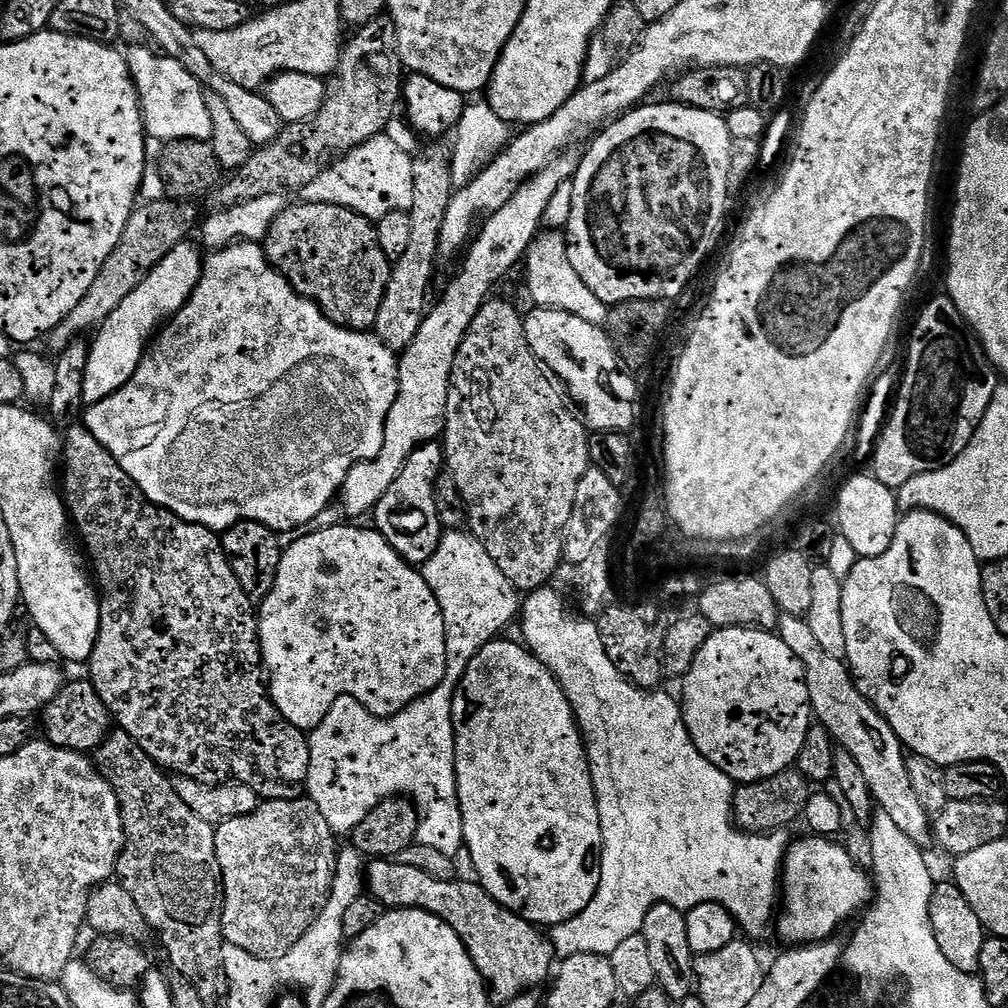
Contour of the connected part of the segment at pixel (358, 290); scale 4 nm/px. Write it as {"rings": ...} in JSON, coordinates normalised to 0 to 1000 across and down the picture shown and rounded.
{"rings":[[[297,201],[283,204],[262,234],[260,245],[266,259],[289,280],[291,288],[297,294],[303,294],[315,302],[332,321],[349,325],[353,329],[372,326],[375,304],[379,304],[390,264],[390,259],[379,252],[379,244],[375,244],[372,221],[359,212],[334,202]]]}

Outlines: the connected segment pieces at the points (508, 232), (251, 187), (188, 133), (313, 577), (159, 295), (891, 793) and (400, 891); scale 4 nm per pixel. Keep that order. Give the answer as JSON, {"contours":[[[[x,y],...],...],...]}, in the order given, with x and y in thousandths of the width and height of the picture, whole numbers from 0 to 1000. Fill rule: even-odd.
{"contours":[[[[571,149],[557,151],[537,171],[527,175],[512,189],[510,196],[502,200],[502,204],[487,211],[475,223],[459,255],[461,258],[456,266],[456,272],[445,282],[440,295],[430,306],[428,303],[424,307],[419,323],[415,323],[415,331],[411,331],[411,339],[407,339],[407,343],[401,346],[396,354],[395,395],[391,395],[391,403],[387,403],[387,411],[383,415],[379,446],[371,456],[360,456],[357,460],[352,460],[343,478],[337,483],[335,500],[342,513],[361,512],[364,508],[366,511],[379,494],[379,490],[387,486],[387,478],[395,474],[407,450],[413,447],[415,442],[428,440],[439,434],[446,371],[454,343],[466,319],[474,312],[474,308],[478,308],[480,299],[489,293],[488,285],[515,258],[517,261],[523,255],[524,246],[538,229],[540,213],[550,192],[557,189],[570,175],[575,164],[576,152],[567,150]]],[[[382,14],[371,18],[367,22],[356,25],[348,33],[347,39],[341,45],[341,51],[337,53],[337,61],[332,71],[329,72],[323,83],[321,100],[311,119],[304,123],[282,123],[279,126],[276,137],[267,143],[259,143],[251,150],[244,162],[237,164],[230,176],[223,178],[205,195],[207,207],[221,208],[231,206],[244,198],[255,198],[260,194],[273,194],[285,191],[285,187],[300,188],[315,175],[319,168],[330,157],[336,157],[342,151],[359,145],[367,137],[378,134],[381,127],[389,119],[393,107],[398,106],[403,68],[397,63],[395,54],[395,30],[388,16]]],[[[128,47],[125,52],[127,68],[139,98],[139,108],[143,114],[143,130],[151,139],[204,139],[210,138],[208,109],[204,109],[204,90],[173,58],[146,48]]],[[[338,518],[324,528],[313,528],[285,541],[278,553],[276,573],[272,573],[270,587],[256,599],[258,647],[262,651],[270,695],[272,700],[276,700],[280,712],[287,714],[292,721],[299,722],[304,728],[309,727],[311,722],[321,715],[327,700],[331,700],[336,690],[351,691],[355,696],[362,698],[372,710],[390,710],[401,701],[407,700],[412,693],[429,687],[442,669],[442,617],[438,613],[438,601],[435,601],[435,593],[431,593],[431,585],[427,585],[420,566],[404,560],[372,523],[344,524],[343,520]]],[[[189,240],[173,244],[173,248],[169,248],[169,252],[165,252],[165,256],[161,256],[161,260],[157,260],[141,280],[137,280],[137,284],[133,284],[133,289],[117,303],[117,308],[113,308],[113,312],[99,322],[94,330],[95,338],[92,336],[89,341],[85,379],[81,379],[84,402],[101,399],[109,395],[109,391],[121,387],[137,367],[155,330],[177,312],[177,308],[181,308],[181,304],[185,304],[202,267],[203,255],[198,254],[199,247],[195,246]]],[[[775,610],[772,630],[796,657],[807,711],[825,729],[830,739],[839,743],[847,756],[851,756],[870,803],[881,809],[889,825],[899,827],[899,831],[903,831],[903,835],[907,835],[912,841],[924,842],[927,837],[926,811],[917,803],[903,777],[899,743],[881,719],[881,713],[853,688],[853,680],[840,658],[815,645],[815,640],[808,633],[799,612]]],[[[392,851],[366,852],[363,857],[364,888],[375,891],[375,895],[379,895],[385,903],[414,901],[438,911],[438,915],[442,915],[442,919],[446,919],[446,923],[458,931],[458,938],[462,938],[476,968],[486,977],[487,995],[503,998],[519,984],[535,981],[535,976],[549,967],[548,934],[541,926],[540,929],[536,926],[539,924],[533,918],[518,912],[514,905],[507,905],[477,877],[465,873],[430,871],[420,863],[403,859]]]]}

